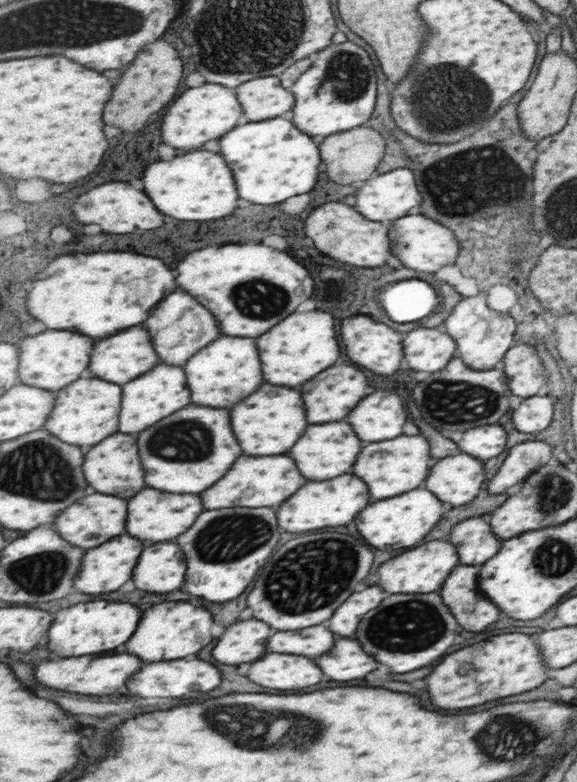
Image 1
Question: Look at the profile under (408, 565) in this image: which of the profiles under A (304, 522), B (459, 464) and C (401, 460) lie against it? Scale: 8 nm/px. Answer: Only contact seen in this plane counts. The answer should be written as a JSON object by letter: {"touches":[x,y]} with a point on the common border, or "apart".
{"A":"apart","B":"apart","C":"apart"}

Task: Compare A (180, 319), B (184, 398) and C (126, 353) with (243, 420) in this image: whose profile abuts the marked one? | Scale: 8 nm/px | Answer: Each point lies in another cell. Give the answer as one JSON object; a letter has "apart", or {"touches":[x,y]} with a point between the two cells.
{"A":"apart","B":"apart","C":"apart"}

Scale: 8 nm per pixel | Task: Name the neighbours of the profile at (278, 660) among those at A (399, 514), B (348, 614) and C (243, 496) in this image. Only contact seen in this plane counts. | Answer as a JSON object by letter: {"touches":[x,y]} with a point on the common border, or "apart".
{"A":"apart","B":"apart","C":"apart"}

